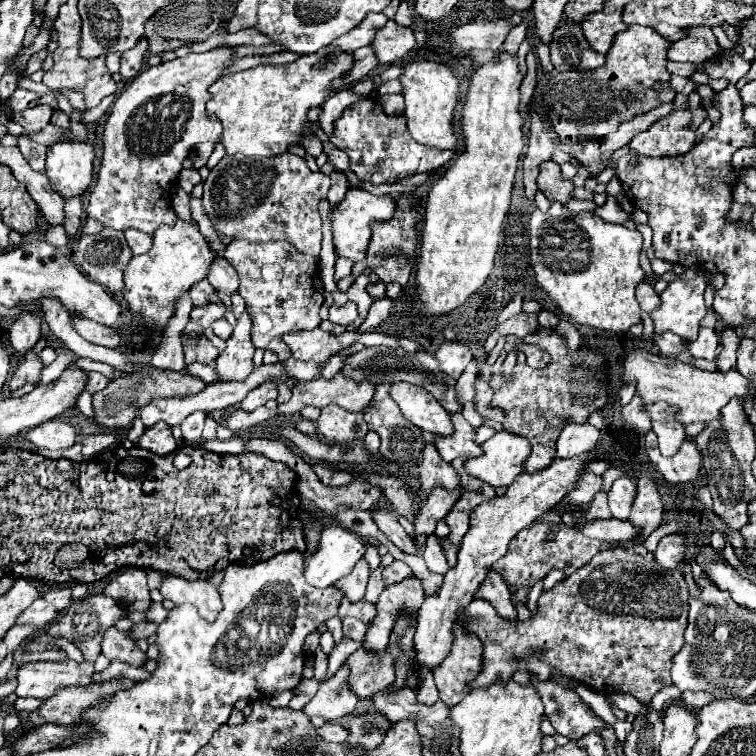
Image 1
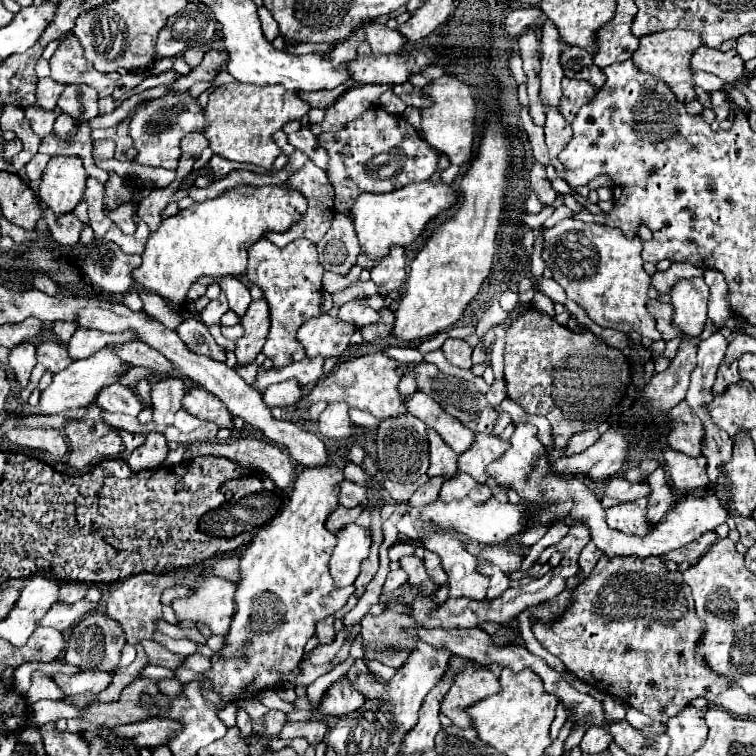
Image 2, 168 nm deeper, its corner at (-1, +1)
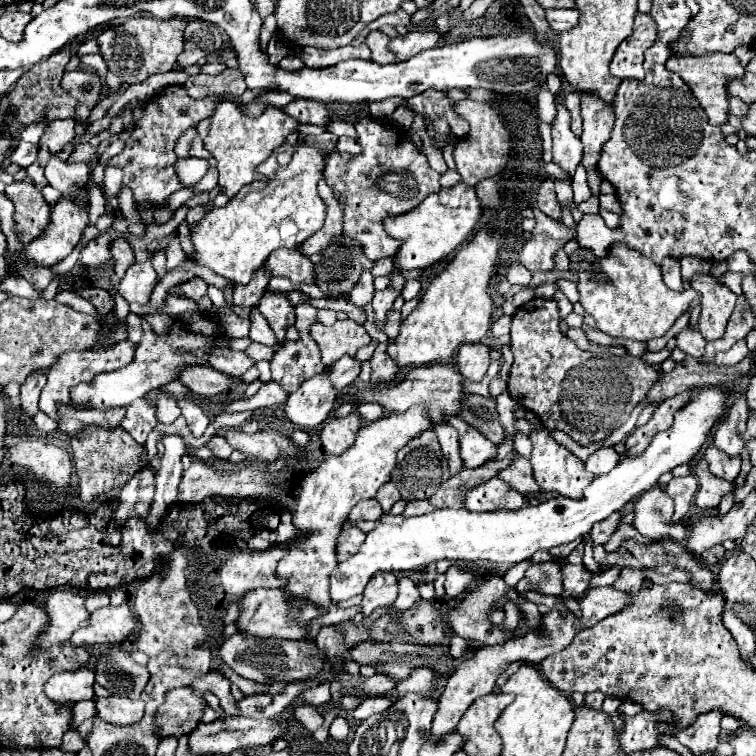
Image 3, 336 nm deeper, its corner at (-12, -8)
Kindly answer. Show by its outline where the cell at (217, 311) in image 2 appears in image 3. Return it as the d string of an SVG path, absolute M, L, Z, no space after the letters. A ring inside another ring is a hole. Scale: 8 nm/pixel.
M264 266L258 268L252 274L252 280L248 284L236 284L234 286L234 304L242 306L242 308L250 308L256 306L262 298L262 294L268 290L268 282L272 276L268 276L268 272L264 272Z

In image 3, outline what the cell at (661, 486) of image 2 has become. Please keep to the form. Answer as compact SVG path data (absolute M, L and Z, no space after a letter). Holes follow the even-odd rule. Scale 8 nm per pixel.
M690 474L690 476L684 476L684 478L672 478L666 486L666 492L672 496L674 504L676 504L676 512L674 512L674 520L682 520L688 510L690 510L690 504L694 500L694 494L696 494L696 478Z

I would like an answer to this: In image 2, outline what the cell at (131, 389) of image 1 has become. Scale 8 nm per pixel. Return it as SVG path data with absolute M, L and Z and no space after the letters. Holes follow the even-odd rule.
M199 385L187 389L187 393L181 399L181 405L189 413L197 415L199 419L215 421L219 427L229 427L229 429L233 427L233 421L225 403L221 403L221 399L217 399L215 395L209 395L209 391L205 391Z

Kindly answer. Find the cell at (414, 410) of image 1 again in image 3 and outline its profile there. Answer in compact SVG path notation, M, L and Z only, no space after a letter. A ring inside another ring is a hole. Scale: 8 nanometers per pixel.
M450 416L448 424L460 432L460 456L464 460L464 468L478 468L496 456L496 446L470 424L458 416Z

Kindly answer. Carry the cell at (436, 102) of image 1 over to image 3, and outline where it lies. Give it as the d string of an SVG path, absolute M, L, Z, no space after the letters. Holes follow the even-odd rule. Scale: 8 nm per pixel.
M460 100L456 102L456 112L470 122L470 134L454 146L454 160L462 180L470 186L476 186L480 180L492 178L506 168L512 150L512 138L510 132L504 128L498 112L490 104L476 100Z

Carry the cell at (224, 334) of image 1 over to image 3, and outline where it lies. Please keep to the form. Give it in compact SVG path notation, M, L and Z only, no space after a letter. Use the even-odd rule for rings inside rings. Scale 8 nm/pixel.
M252 342L250 344L250 348L246 350L246 354L252 358L252 360L272 360L272 356L274 356L274 348L268 348L268 346L262 346L262 344L256 344L256 342Z

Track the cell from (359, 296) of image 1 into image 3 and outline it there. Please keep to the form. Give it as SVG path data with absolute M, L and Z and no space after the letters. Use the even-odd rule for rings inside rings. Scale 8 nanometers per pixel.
M378 344L370 360L370 366L372 366L372 382L392 382L398 374L396 362L390 360L386 354L386 344Z

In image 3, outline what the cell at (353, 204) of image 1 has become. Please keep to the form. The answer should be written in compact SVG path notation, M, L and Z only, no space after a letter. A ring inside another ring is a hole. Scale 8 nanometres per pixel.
M458 182L454 188L442 188L436 194L430 194L420 206L402 216L390 216L384 220L386 232L400 240L402 246L396 252L394 260L402 270L410 268L428 268L430 264L446 258L454 252L474 230L478 218L482 214L482 204L476 196L476 188L464 182Z

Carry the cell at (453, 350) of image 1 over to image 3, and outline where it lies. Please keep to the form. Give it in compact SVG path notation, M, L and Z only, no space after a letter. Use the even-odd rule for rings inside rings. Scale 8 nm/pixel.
M464 344L458 350L458 368L468 380L482 380L490 366L490 346L488 344Z

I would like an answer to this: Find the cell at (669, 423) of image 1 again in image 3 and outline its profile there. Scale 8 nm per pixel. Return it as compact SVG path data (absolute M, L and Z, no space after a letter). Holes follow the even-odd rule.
M708 446L708 448L706 448L704 460L710 464L710 470L712 470L716 476L720 476L720 478L724 478L724 480L728 480L728 482L732 482L732 480L738 476L740 466L742 466L742 458L740 458L740 456L738 456L738 460L736 460L736 458L728 458L724 452L720 452L720 450L714 448L714 446Z

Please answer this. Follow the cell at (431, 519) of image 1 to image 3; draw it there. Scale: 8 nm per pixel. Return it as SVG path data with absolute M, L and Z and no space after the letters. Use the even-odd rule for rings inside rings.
M492 478L486 484L472 488L466 494L466 506L472 512L494 512L494 510L520 510L528 506L528 500L522 500L522 494L510 488L508 482Z

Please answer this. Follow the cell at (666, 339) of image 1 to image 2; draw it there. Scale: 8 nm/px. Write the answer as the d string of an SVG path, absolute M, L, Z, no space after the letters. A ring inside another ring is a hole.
M573 217L559 221L555 227L543 227L543 261L553 271L553 279L565 289L593 323L623 333L637 331L649 339L661 339L655 319L647 313L647 289L651 277L643 269L643 239L621 235L617 227L583 223Z

